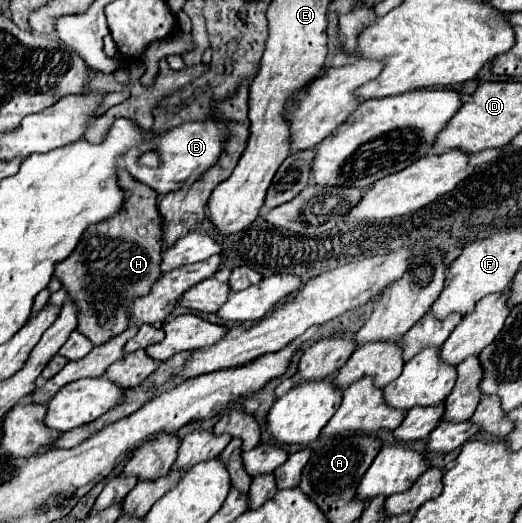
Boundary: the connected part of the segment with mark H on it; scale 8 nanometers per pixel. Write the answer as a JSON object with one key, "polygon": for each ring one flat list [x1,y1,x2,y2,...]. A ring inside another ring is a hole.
{"polygon":[[123,161,119,163,117,175,127,199,123,209,115,217,87,227,77,249,65,261,57,263,55,269,55,277,77,305,79,331,85,333,93,345,101,345,129,327,131,301,147,295,161,275,163,221,157,209,157,193,135,181]]}

